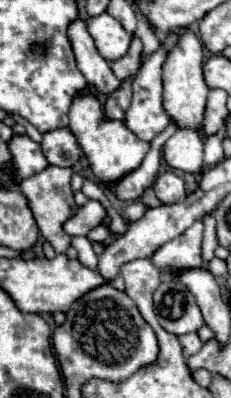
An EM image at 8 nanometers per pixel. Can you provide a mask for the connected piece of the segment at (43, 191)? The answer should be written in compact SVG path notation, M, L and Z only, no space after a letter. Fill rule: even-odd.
M47 167L41 173L37 173L35 177L29 177L25 181L19 183L21 193L27 197L27 203L31 205L31 211L35 215L35 221L39 225L41 235L53 245L55 253L65 253L67 247L71 245L71 237L63 231L63 223L77 211L77 205L73 201L73 191L71 191L71 169L65 167Z

